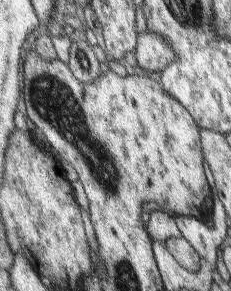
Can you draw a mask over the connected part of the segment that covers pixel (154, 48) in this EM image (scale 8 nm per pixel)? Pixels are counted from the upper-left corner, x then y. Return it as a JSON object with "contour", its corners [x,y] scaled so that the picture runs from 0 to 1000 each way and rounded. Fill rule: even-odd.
{"contour":[[[641,93],[636,103],[597,117],[584,199],[615,237],[684,251],[719,220],[753,206],[753,179],[710,131],[667,117]]]}

